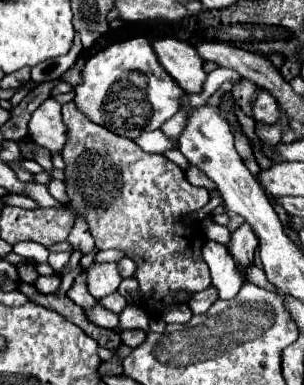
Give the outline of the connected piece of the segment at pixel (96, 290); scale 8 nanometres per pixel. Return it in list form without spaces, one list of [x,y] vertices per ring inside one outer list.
[[[111,262],[111,264],[93,264],[89,268],[87,286],[89,286],[89,292],[97,300],[113,294],[119,284],[121,284],[121,276],[117,272],[117,264],[115,262]]]

